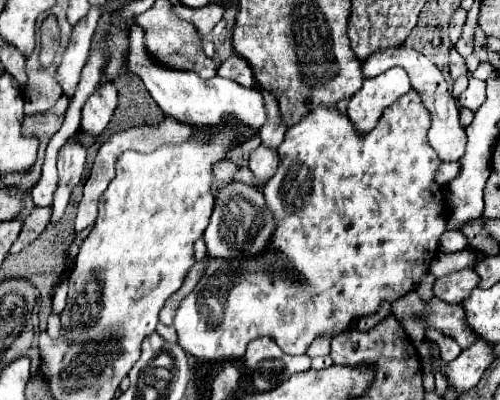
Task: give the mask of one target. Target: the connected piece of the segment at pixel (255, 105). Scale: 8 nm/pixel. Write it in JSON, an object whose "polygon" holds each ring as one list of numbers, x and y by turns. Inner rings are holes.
{"polygon":[[137,25,131,29,129,69,137,77,141,77,147,91,151,93,151,97,155,99,155,103,161,107,161,111,167,117,173,117,173,119,193,125,193,127,219,127,219,125,231,121,235,125,259,129,265,123,265,105,263,105,263,95,259,89,245,89,245,87,237,85,235,81,223,79,219,75,215,75,211,79,199,79,199,75,193,71,185,73,185,71,165,69,163,65,159,65,157,61,153,61,147,55,145,45,143,45,143,35,145,33,141,33,141,27,137,27]]}

